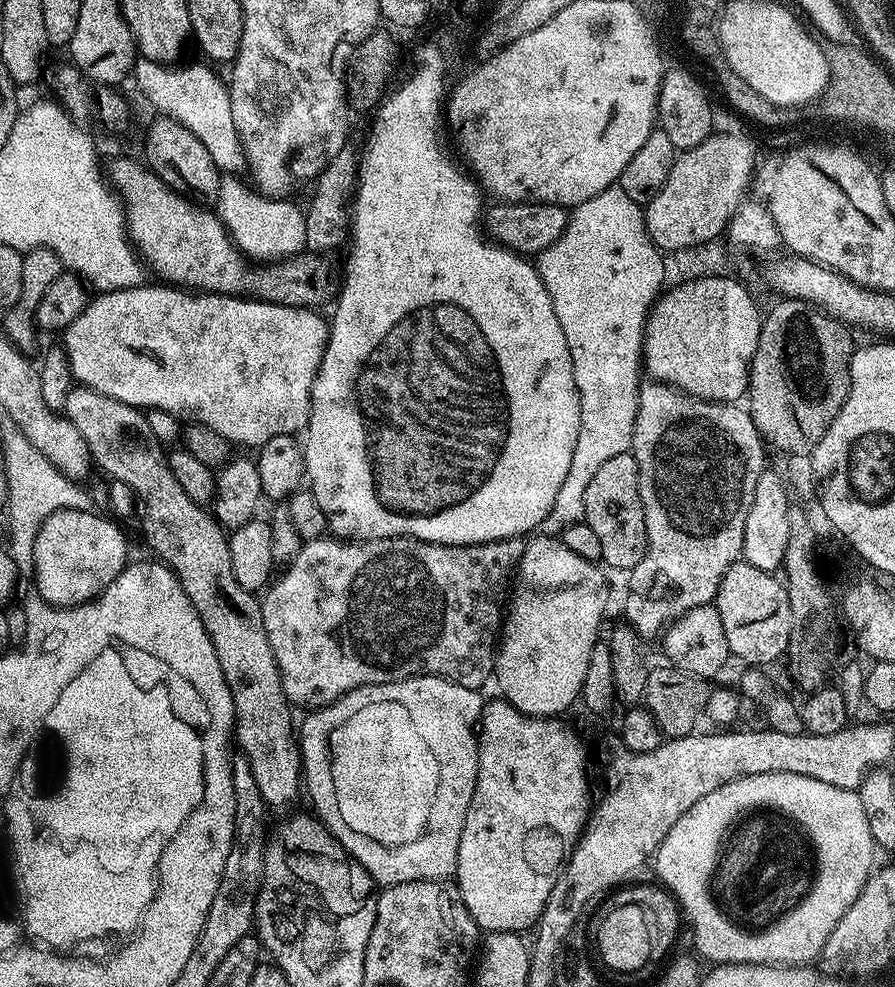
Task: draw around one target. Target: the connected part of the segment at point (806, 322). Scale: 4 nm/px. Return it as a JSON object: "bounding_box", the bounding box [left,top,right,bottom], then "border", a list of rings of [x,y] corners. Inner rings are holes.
{"bounding_box":[746,298,854,457],"border":[[[780,298],[777,299],[777,301],[777,304],[774,305],[769,312],[766,312],[760,326],[758,346],[754,350],[752,368],[748,372],[746,407],[748,412],[752,415],[754,426],[760,431],[761,440],[767,442],[771,447],[773,444],[780,452],[789,452],[792,456],[807,457],[818,446],[822,434],[826,434],[826,430],[834,422],[838,410],[842,410],[842,406],[846,402],[848,391],[850,390],[850,366],[852,365],[854,343],[852,344],[852,336],[848,333],[851,332],[849,325],[843,324],[841,320],[835,320],[833,316],[829,316],[826,312],[821,312],[816,305],[808,304],[805,300],[790,300],[787,298]]]}

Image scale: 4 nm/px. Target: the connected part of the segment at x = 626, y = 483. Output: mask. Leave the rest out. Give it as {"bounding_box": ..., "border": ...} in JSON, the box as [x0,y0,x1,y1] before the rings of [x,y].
{"bounding_box":[583,451,646,568],"border":[[[631,451],[609,458],[594,473],[590,486],[586,486],[586,510],[583,523],[594,530],[602,546],[601,561],[610,567],[633,568],[646,554],[646,518],[638,486],[638,462]]]}

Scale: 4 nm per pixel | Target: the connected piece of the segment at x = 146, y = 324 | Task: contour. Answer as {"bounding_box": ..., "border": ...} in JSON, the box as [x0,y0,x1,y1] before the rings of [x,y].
{"bounding_box":[66,282,330,450],"border":[[[141,282],[135,288],[113,288],[111,290],[101,291],[100,296],[93,295],[89,299],[88,304],[82,310],[82,314],[78,314],[78,318],[74,318],[72,327],[67,329],[66,337],[68,336],[68,344],[66,343],[66,351],[72,361],[72,375],[77,381],[89,388],[95,389],[96,392],[103,393],[104,396],[109,396],[115,400],[126,402],[132,408],[139,408],[141,410],[155,410],[158,412],[170,412],[173,416],[179,418],[184,422],[191,422],[193,424],[205,424],[210,426],[210,430],[218,430],[218,434],[222,434],[222,438],[226,438],[233,446],[240,446],[240,444],[249,444],[252,450],[259,449],[261,444],[270,442],[270,438],[278,438],[279,436],[290,436],[293,434],[300,434],[307,429],[308,415],[312,409],[312,383],[320,369],[320,363],[324,357],[324,351],[328,345],[328,333],[330,331],[330,324],[327,319],[324,320],[319,315],[319,311],[310,308],[291,308],[285,304],[267,304],[264,300],[255,298],[241,298],[238,296],[222,296],[214,292],[200,292],[197,294],[192,290],[185,290],[179,286],[169,286],[164,282],[155,282],[156,284],[147,284]]]}

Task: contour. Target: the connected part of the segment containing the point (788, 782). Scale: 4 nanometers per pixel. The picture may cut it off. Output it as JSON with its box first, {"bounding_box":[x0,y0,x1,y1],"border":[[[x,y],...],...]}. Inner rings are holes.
{"bounding_box":[654,774,874,966],"border":[[[754,774],[738,778],[727,784],[725,788],[716,788],[710,794],[706,794],[706,798],[694,802],[694,806],[690,806],[690,810],[683,812],[678,818],[678,822],[674,822],[674,826],[670,826],[670,834],[666,834],[666,838],[656,849],[654,864],[656,863],[656,872],[660,875],[659,883],[672,893],[676,903],[680,906],[681,913],[686,917],[687,923],[688,920],[692,923],[692,936],[696,939],[697,948],[695,951],[705,961],[707,961],[706,959],[712,960],[713,965],[808,966],[813,963],[812,959],[824,947],[829,947],[832,932],[838,926],[842,914],[846,914],[846,910],[850,910],[850,906],[854,906],[862,886],[866,886],[874,868],[872,850],[874,851],[874,843],[870,825],[866,820],[865,811],[862,810],[861,799],[856,790],[830,786],[827,782],[818,782],[818,778],[806,778],[802,774]],[[770,808],[780,811],[780,824],[776,824],[776,816],[764,816],[764,812]],[[784,811],[800,812],[798,820],[808,820],[808,829],[810,829],[808,831],[808,864],[804,864],[804,868],[800,868],[800,876],[796,876],[796,864],[788,864],[788,848],[792,848],[792,852],[796,852],[796,848],[800,848],[800,844],[796,844],[796,840],[788,840],[788,836],[776,836],[776,840],[768,840],[768,844],[764,844],[764,828],[784,828]]]}

